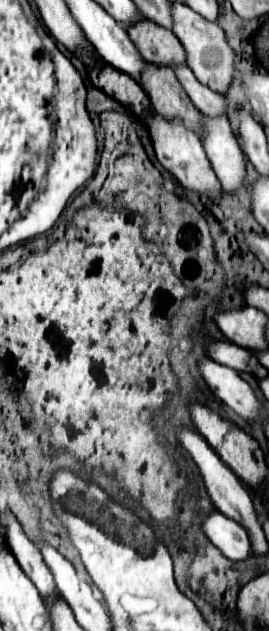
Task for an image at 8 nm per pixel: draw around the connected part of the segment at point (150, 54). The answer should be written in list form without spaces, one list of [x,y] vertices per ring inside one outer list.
[[[140,18],[130,24],[126,32],[144,60],[164,66],[184,64],[184,48],[168,28]]]

